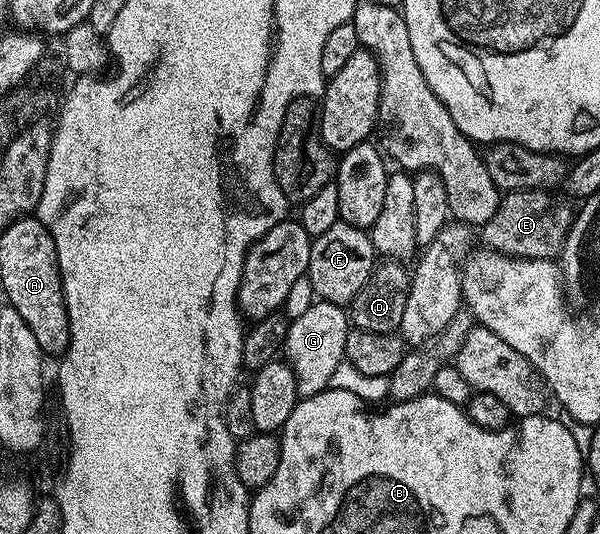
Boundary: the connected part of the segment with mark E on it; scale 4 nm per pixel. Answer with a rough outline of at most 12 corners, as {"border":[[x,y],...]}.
{"border":[[552,191],[502,195],[480,229],[490,249],[553,258],[574,209]]}

